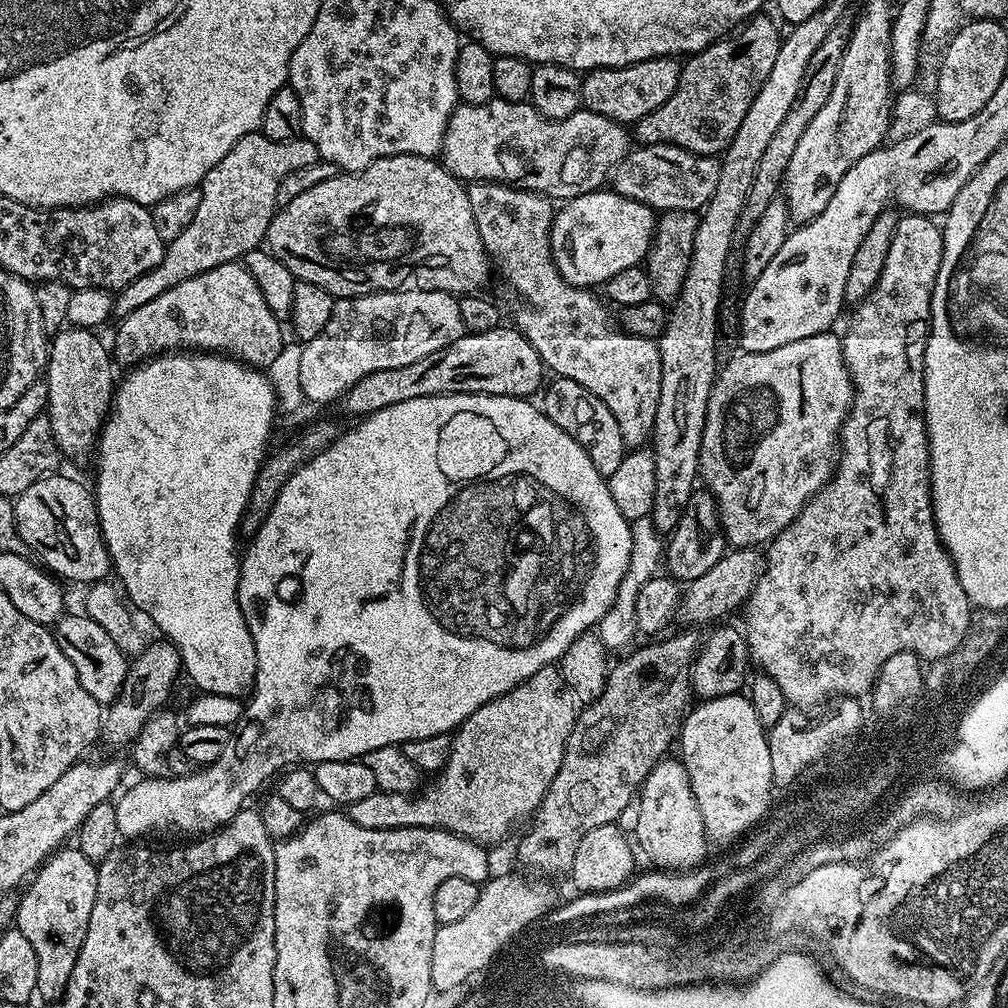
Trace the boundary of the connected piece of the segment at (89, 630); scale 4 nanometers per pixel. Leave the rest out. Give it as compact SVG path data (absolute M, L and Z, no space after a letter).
M65 614L60 617L54 628L56 641L62 654L70 658L70 666L74 666L78 674L78 682L86 686L88 693L101 706L114 704L124 690L124 679L130 663L129 657L115 644L114 638L110 638L110 634L106 634L106 630L98 626L98 622L94 622L86 614L79 615Z

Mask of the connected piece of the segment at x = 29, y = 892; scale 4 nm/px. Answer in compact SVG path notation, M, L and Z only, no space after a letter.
M79 847L67 848L49 856L40 865L31 882L23 889L24 897L19 897L14 913L14 926L22 934L26 934L26 938L30 938L30 946L34 946L34 954L38 954L36 991L41 997L44 995L53 1002L63 997L70 982L74 962L78 962L78 954L86 938L86 926L90 926L90 910L94 910L94 898L98 894L97 865L90 858L86 858L86 854L82 854Z

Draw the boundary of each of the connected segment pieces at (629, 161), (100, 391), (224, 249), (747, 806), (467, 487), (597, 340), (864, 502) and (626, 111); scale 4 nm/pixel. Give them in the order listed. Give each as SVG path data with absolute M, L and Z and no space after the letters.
M645 144L633 147L628 155L622 158L622 162L618 162L618 166L612 169L610 188L611 191L622 194L626 198L634 198L634 202L642 202L661 213L670 211L696 212L710 202L710 198L718 186L719 173L720 160L715 155L700 156L698 153L691 153L690 150L670 144Z
M66 326L50 340L46 415L52 423L54 440L65 457L93 455L118 387L118 376L112 373L113 353L96 336L99 335L93 329Z
M259 131L234 142L230 154L226 154L226 158L222 158L222 162L211 168L200 181L198 211L178 238L167 241L162 262L115 293L115 315L123 318L134 314L138 306L146 306L146 302L158 298L158 294L166 294L166 290L178 286L178 282L186 282L186 278L206 270L239 261L247 252L261 247L277 207L276 191L282 178L319 160L314 142L303 138L274 142Z
M737 694L697 703L680 725L678 748L679 744L679 755L688 772L709 841L716 843L717 840L728 846L748 836L745 829L752 824L752 820L756 820L756 816L760 816L760 812L764 812L764 804L768 804L768 784L772 781L768 734L758 714L754 714L751 700L747 695Z
M459 392L449 396L427 396L426 398L410 398L410 402L397 402L395 406L386 406L386 410L378 410L363 417L353 426L349 432L341 431L337 435L334 443L326 450L322 450L310 462L306 462L295 472L282 486L282 494L274 502L270 514L262 522L262 526L257 530L256 535L251 537L248 553L243 553L240 561L240 581L236 589L238 590L238 602L242 614L246 618L246 626L254 638L254 650L256 651L256 686L251 693L252 701L247 701L243 717L235 729L234 739L226 754L222 754L220 760L215 760L212 764L203 765L199 770L195 770L189 776L172 776L171 778L140 778L140 781L125 794L115 801L116 813L118 814L118 830L121 837L128 836L148 836L151 832L181 832L184 838L200 838L205 834L211 834L218 828L229 824L237 814L245 807L248 796L252 796L272 775L283 773L289 766L315 766L322 762L334 762L335 760L358 760L363 758L367 752L378 750L382 746L391 744L403 746L410 740L425 740L431 736L442 736L451 733L459 728L460 723L474 710L486 706L494 698L506 694L514 686L526 682L538 670L553 667L566 654L570 642L578 638L586 631L595 629L599 625L600 619L610 610L610 606L615 602L618 594L618 586L626 574L626 566L630 562L630 550L632 549L632 526L629 520L622 518L622 512L618 506L614 506L614 498L610 498L608 481L590 462L590 454L578 446L566 430L554 426L550 418L539 407L532 405L533 401L519 396L483 396L472 392Z
M485 180L469 183L467 190L470 206L474 210L474 222L478 222L478 234L482 234L489 261L495 267L496 264L500 267L501 278L528 303L528 308L520 308L516 312L516 331L527 338L534 350L538 350L540 361L553 377L578 382L578 386L586 386L586 390L590 390L594 398L602 398L602 402L606 402L606 410L614 414L618 430L622 430L625 449L643 449L649 443L658 414L658 398L662 394L662 358L659 343L635 336L616 326L611 328L607 324L605 301L600 301L595 296L595 291L576 288L564 281L556 268L554 253L550 247L554 204L547 196L528 192L524 188L514 188L511 184L491 184Z
M904 214L896 221L896 229L894 230L894 238L890 242L890 254L886 254L886 266L882 266L882 274L878 278L878 282L874 286L874 290L861 304L855 305L852 316L852 321L848 324L848 329L842 332L842 347L844 349L844 364L848 368L848 373L852 379L852 409L848 411L848 417L844 420L844 425L840 427L840 439L838 441L839 456L834 465L834 475L831 480L825 484L824 489L817 496L812 497L808 501L808 505L794 518L794 522L790 522L790 526L786 526L786 530L782 530L774 539L767 545L768 557L763 557L762 571L756 577L756 584L752 587L752 593L748 595L748 599L742 605L742 613L744 612L744 625L742 631L744 639L748 641L748 655L751 663L755 665L761 672L765 672L770 678L774 678L774 682L778 682L779 688L782 690L785 701L789 705L797 704L800 708L812 708L815 704L820 704L823 700L831 701L833 698L839 697L862 697L871 692L873 684L881 679L880 668L886 662L886 658L890 658L899 652L912 652L920 657L921 661L940 660L947 652L952 652L956 648L956 644L963 645L964 635L968 628L968 617L970 613L970 601L966 590L962 590L962 582L958 582L958 574L954 562L948 557L948 551L944 549L944 543L940 541L940 535L936 529L936 519L932 513L932 467L930 466L930 458L928 457L928 431L926 430L926 422L924 421L924 355L926 354L926 342L928 341L928 330L932 322L932 298L937 291L936 276L939 274L940 263L942 262L942 250L944 249L944 233L941 225L935 219L919 214Z
M659 56L634 62L621 68L593 68L582 79L581 105L594 114L602 114L614 122L632 126L658 109L675 92L682 64L671 56Z

